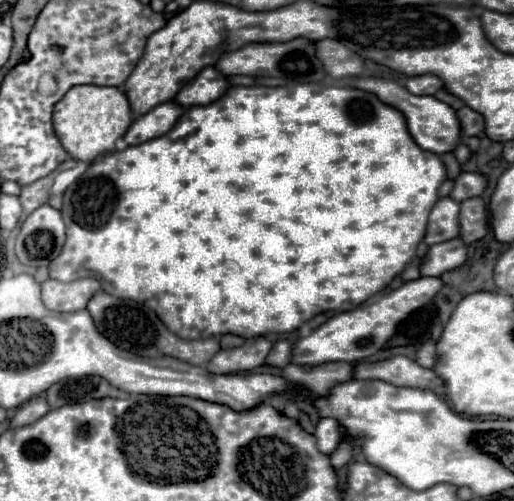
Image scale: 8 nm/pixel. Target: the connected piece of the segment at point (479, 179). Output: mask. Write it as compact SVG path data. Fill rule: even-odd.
M461 173L457 179L455 179L455 187L451 191L451 199L455 201L463 201L463 199L469 199L469 197L477 197L485 191L487 187L487 177L483 173Z

